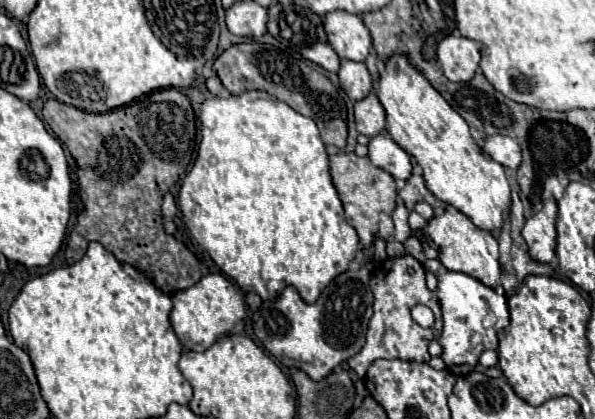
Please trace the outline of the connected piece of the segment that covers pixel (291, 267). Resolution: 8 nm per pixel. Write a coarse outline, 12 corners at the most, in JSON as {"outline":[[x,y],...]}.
{"outline":[[204,100],[178,206],[240,286],[306,304],[360,248],[314,120]]}

